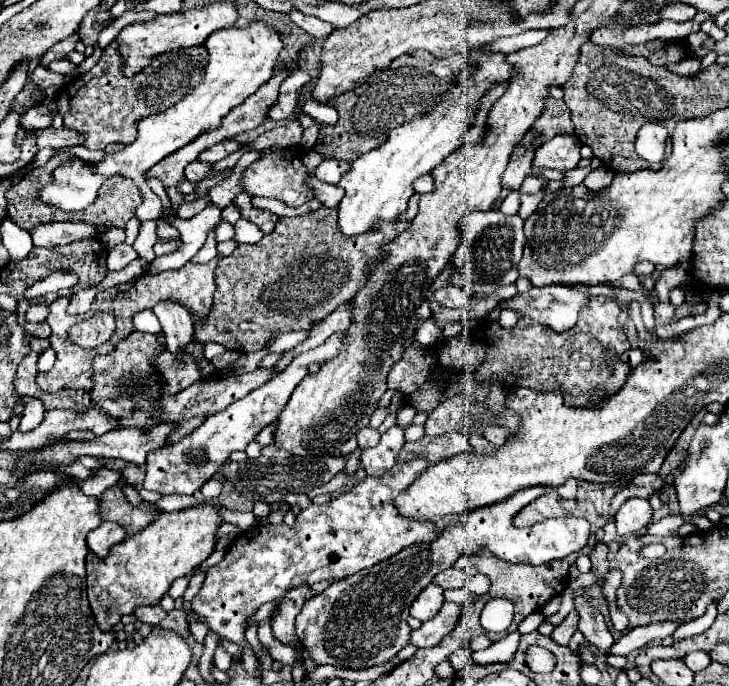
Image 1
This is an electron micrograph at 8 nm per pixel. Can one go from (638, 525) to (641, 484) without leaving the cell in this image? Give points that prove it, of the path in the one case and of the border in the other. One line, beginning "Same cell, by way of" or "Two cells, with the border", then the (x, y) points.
Two cells, with the border (613, 519), (615, 517), (615, 514), (618, 512), (618, 509), (626, 501), (628, 501), (628, 499), (649, 499)

